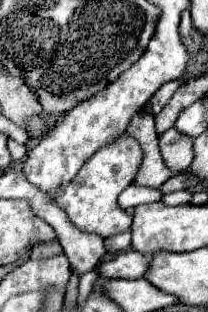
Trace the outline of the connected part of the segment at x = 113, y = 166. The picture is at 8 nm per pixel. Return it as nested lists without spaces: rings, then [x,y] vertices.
[[[122,134],[114,142],[102,146],[92,158],[88,158],[80,172],[74,176],[74,180],[52,194],[52,202],[58,204],[68,214],[68,220],[82,232],[94,232],[100,234],[102,238],[120,234],[130,228],[132,216],[120,210],[116,200],[120,192],[134,182],[142,158],[144,152],[138,140],[132,138],[130,134]]]

